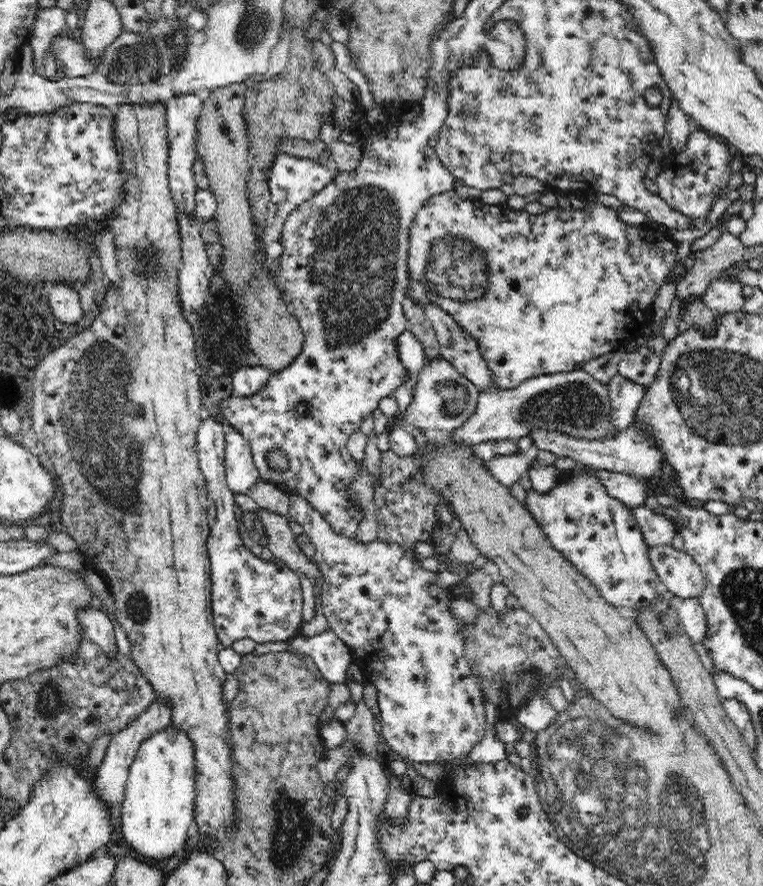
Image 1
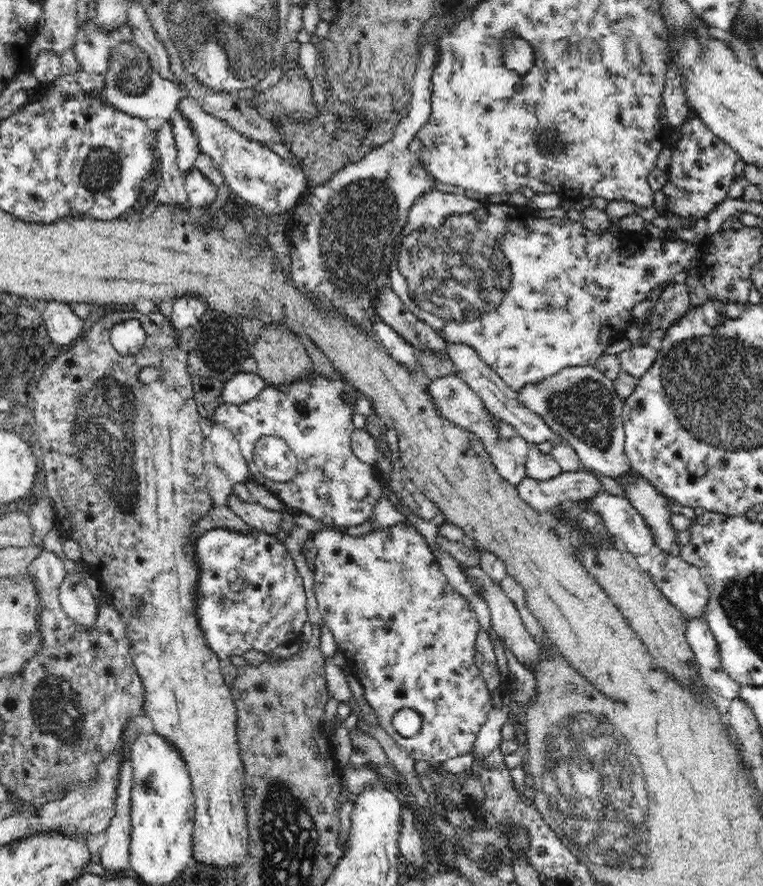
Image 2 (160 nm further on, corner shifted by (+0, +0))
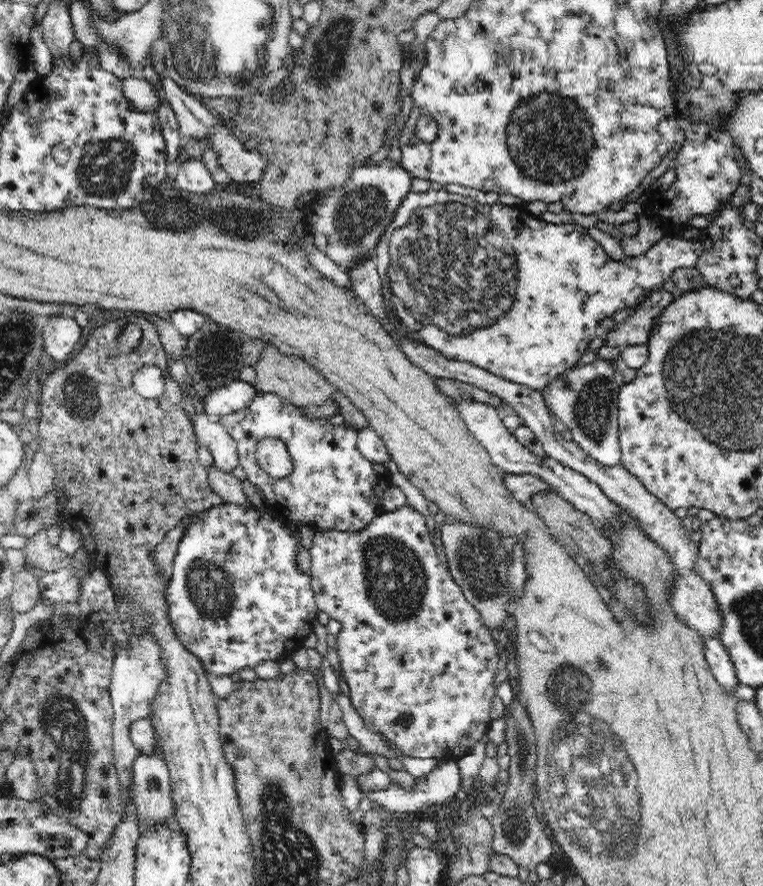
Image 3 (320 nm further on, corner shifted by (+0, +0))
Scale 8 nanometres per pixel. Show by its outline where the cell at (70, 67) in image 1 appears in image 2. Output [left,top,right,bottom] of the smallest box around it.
[72,23,131,74]

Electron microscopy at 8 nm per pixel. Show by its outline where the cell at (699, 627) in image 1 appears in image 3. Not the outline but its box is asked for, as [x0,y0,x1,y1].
[704,639,739,693]

